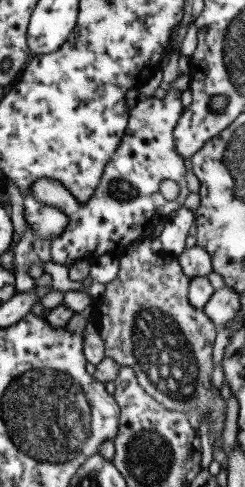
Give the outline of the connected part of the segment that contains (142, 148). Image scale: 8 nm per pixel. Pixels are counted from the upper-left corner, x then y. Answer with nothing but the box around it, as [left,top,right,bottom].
[31,88,189,267]

